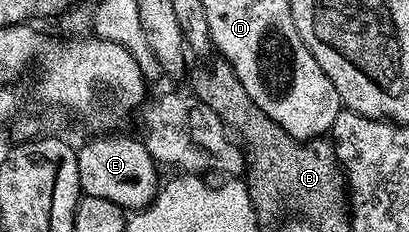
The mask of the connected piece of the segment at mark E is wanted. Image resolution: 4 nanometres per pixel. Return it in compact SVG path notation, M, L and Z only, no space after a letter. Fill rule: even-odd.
M94 136L91 142L77 147L80 188L85 196L100 196L127 212L145 210L160 189L159 163L148 152L145 141L118 136ZM138 141L138 142L137 142Z

